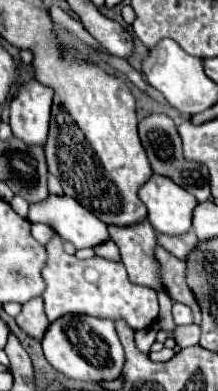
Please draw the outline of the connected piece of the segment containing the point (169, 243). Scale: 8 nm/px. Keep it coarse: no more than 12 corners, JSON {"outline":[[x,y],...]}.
{"outline":[[157,232],[157,244],[181,260],[199,238],[193,232],[169,236]]}

